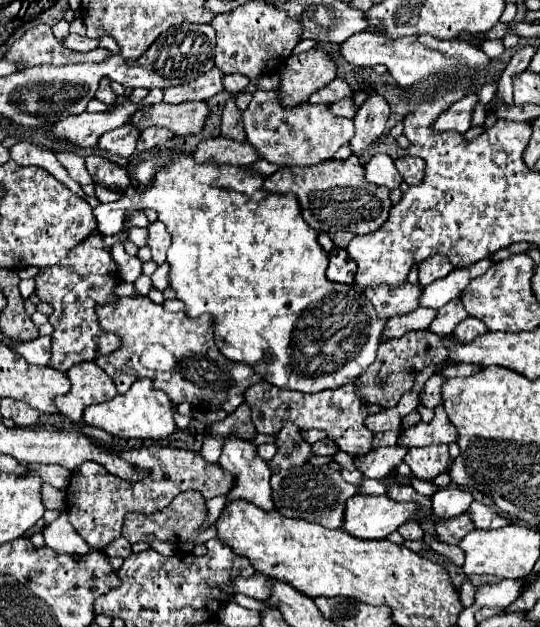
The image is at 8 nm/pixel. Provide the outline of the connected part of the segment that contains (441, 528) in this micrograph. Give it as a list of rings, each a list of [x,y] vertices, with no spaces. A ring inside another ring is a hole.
[[[466,513],[454,517],[454,519],[438,519],[432,515],[432,519],[436,521],[436,533],[438,533],[438,539],[444,541],[444,543],[450,543],[450,545],[456,545],[458,539],[462,539],[466,533],[468,533],[468,523],[470,523],[470,531],[474,529],[470,517]]]

